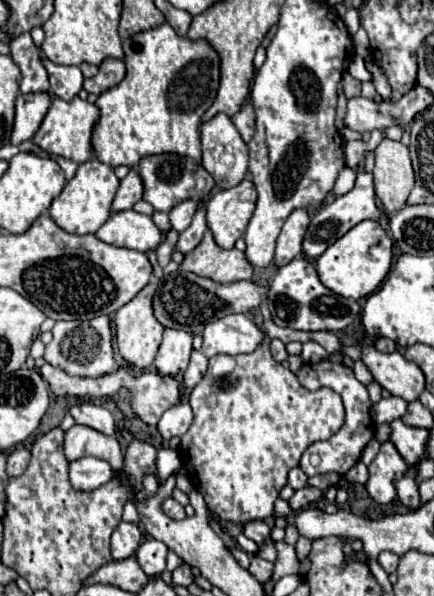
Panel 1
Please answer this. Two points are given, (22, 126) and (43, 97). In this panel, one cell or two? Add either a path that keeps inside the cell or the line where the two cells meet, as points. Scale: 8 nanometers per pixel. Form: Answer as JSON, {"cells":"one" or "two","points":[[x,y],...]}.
{"cells":"one","points":[[33,113]]}

